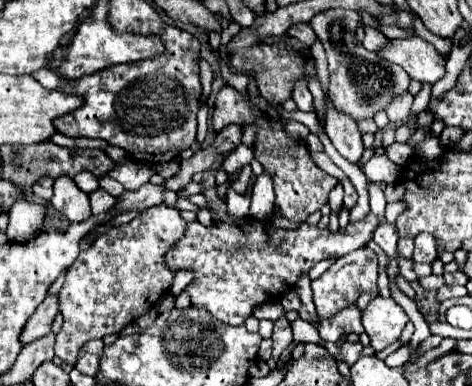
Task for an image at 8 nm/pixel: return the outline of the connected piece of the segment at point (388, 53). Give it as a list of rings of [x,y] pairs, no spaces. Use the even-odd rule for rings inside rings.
[[[418,36],[390,40],[384,48],[378,50],[378,56],[388,62],[400,64],[410,78],[420,82],[434,84],[444,76],[444,56],[440,56],[432,44]]]

